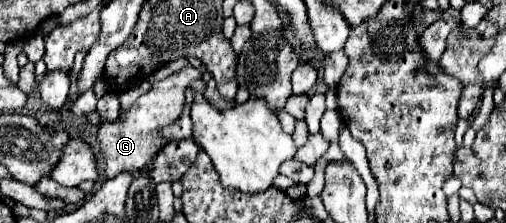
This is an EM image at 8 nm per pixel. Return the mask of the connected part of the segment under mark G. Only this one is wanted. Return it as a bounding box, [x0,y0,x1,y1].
[98,65,202,177]

